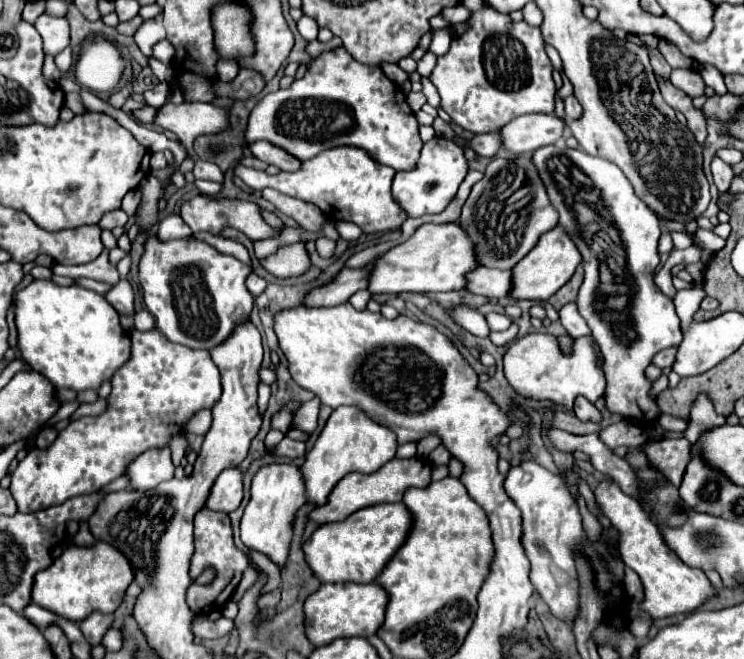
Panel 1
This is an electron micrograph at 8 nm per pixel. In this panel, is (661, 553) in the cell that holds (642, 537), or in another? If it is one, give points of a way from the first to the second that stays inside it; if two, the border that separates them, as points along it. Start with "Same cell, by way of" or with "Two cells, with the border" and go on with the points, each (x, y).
Same cell, by way of (654, 542)

